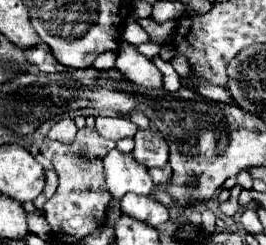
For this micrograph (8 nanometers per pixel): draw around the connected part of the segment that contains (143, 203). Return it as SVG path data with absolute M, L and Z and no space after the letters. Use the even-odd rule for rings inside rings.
M134 192L122 198L122 212L140 222L148 222L154 228L158 228L170 218L170 212L166 210L166 206L156 202L152 196L140 196Z

